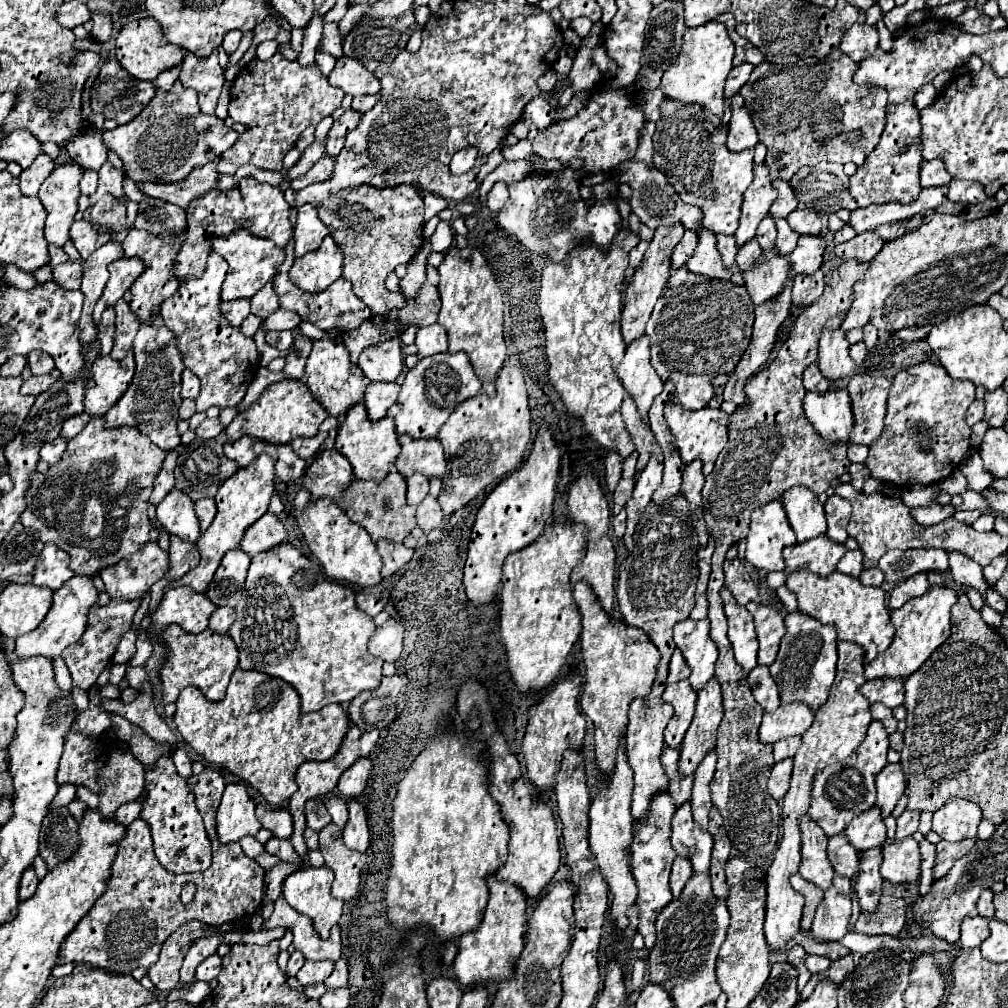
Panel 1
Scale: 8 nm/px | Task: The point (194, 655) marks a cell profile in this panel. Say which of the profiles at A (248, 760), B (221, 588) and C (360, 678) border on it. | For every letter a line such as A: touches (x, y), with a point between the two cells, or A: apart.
A: touches (204, 694)
B: apart
C: touches (236, 648)

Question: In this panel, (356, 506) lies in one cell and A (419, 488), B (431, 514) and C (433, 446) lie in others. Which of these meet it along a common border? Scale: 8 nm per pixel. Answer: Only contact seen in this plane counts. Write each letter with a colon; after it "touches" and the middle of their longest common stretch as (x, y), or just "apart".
A: touches (405, 494)
B: touches (415, 516)
C: touches (399, 473)

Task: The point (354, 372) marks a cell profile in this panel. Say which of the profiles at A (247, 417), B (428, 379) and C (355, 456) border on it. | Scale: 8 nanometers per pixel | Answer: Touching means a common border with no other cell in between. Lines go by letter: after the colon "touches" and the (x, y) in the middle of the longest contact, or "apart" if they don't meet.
A: touches (314, 397)
B: apart
C: touches (349, 408)

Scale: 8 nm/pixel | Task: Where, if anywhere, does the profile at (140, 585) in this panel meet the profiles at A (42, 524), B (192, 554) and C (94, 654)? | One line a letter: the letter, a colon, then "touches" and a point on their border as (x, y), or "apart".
A: touches (123, 558)
B: touches (169, 565)
C: touches (126, 599)

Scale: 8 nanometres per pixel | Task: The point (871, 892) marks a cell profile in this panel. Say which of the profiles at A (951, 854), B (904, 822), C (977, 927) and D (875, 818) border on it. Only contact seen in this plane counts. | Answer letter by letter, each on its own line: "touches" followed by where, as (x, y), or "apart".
A: apart
B: apart
C: apart
D: touches (872, 848)

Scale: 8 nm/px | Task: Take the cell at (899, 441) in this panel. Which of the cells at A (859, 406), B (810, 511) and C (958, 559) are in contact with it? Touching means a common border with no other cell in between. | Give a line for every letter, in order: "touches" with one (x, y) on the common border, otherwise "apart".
A: touches (885, 415)
B: apart
C: apart

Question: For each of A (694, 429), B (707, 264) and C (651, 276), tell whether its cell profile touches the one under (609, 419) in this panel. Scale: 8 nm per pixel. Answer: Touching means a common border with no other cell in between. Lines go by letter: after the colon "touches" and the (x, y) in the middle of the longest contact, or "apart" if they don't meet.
A: apart
B: apart
C: touches (620, 315)

